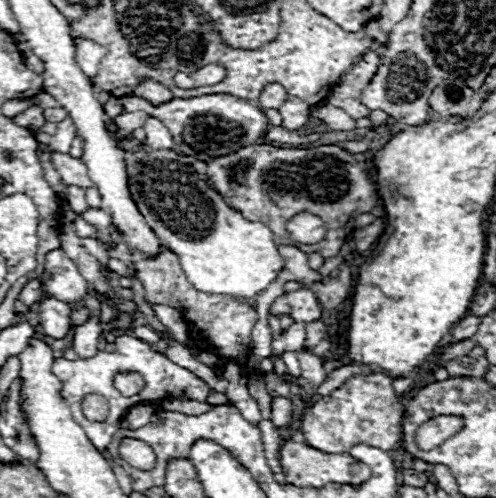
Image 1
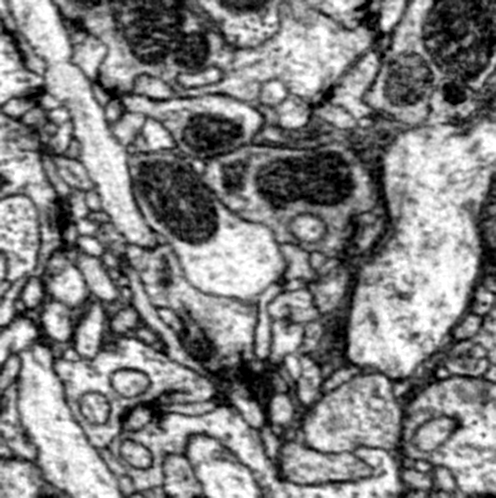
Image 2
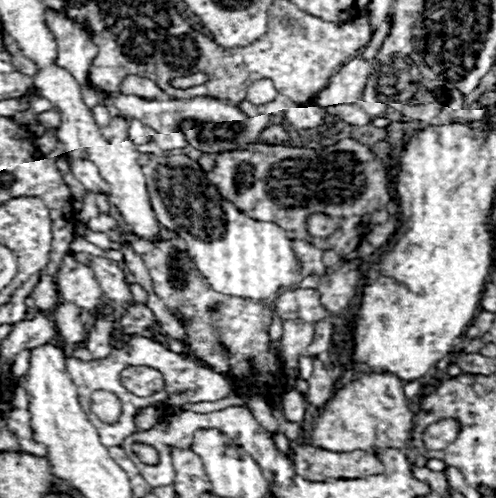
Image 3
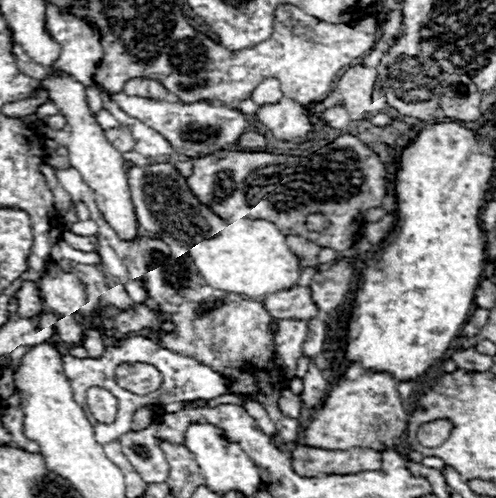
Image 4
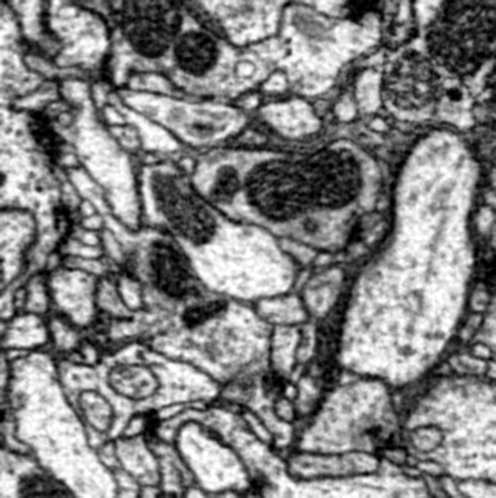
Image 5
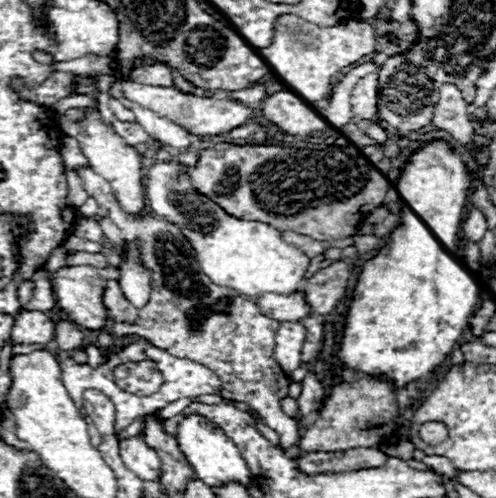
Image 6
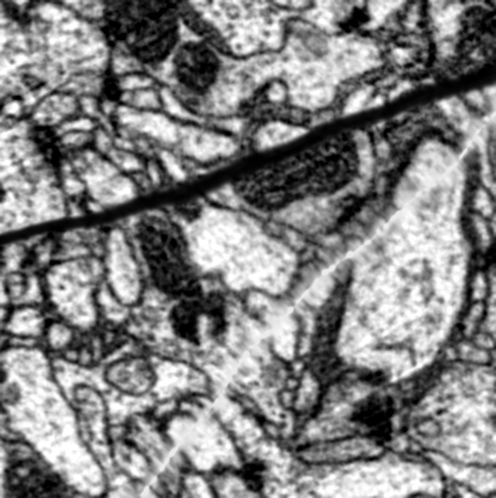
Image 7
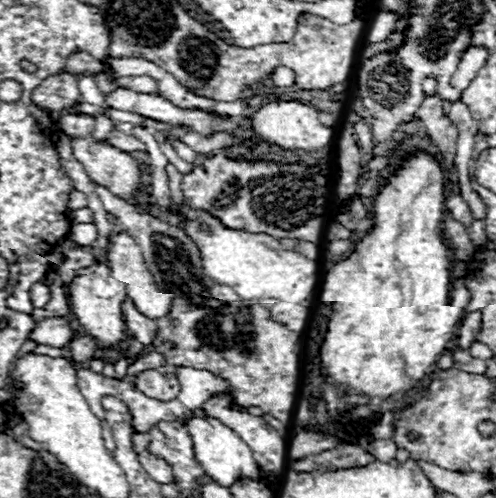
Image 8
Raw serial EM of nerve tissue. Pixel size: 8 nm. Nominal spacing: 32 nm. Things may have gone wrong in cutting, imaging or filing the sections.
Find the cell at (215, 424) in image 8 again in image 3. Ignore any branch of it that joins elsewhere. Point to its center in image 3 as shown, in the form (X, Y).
(234, 476)

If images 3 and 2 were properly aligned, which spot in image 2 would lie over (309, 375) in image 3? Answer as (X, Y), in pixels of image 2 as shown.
(298, 377)

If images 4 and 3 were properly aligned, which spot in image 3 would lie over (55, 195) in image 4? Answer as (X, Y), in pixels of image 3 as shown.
(72, 189)

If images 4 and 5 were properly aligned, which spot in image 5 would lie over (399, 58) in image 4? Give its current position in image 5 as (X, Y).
(405, 54)

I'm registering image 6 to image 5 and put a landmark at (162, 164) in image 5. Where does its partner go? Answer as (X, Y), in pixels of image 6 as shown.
(168, 159)

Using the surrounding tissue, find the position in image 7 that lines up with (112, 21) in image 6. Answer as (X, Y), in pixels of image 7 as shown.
(103, 43)

